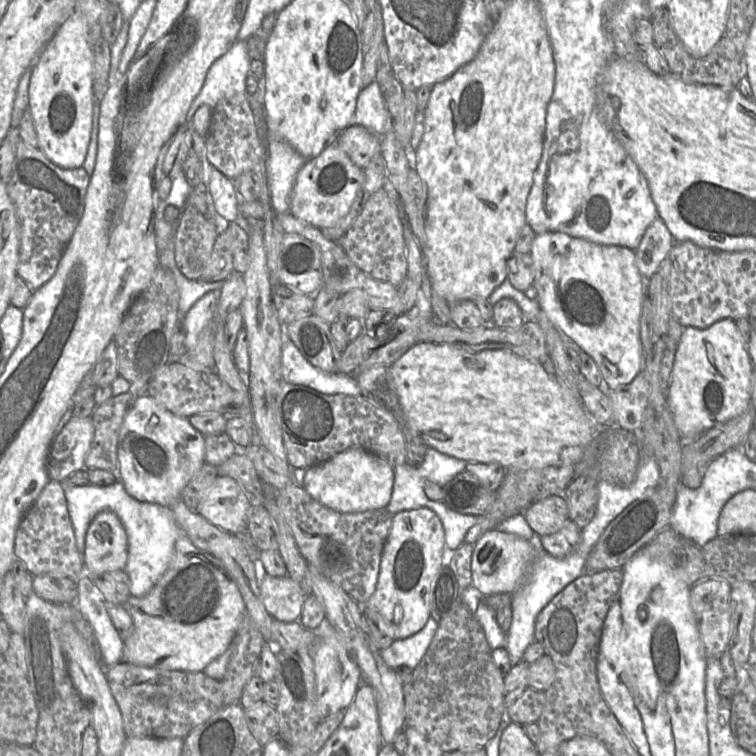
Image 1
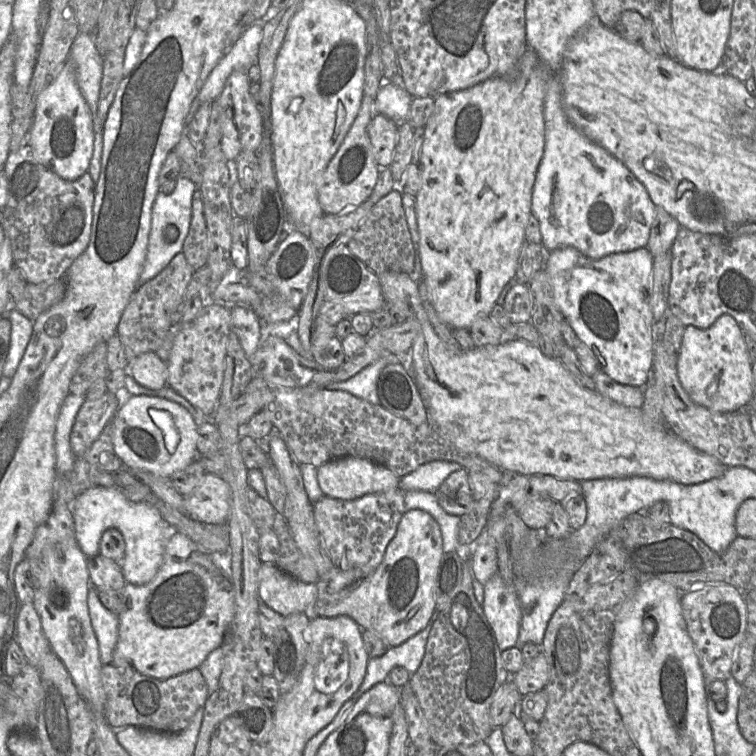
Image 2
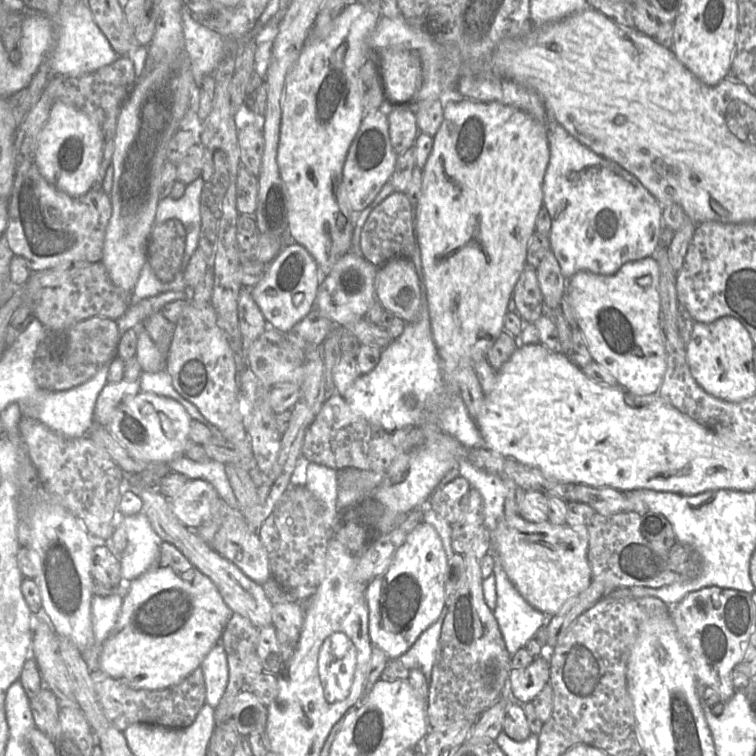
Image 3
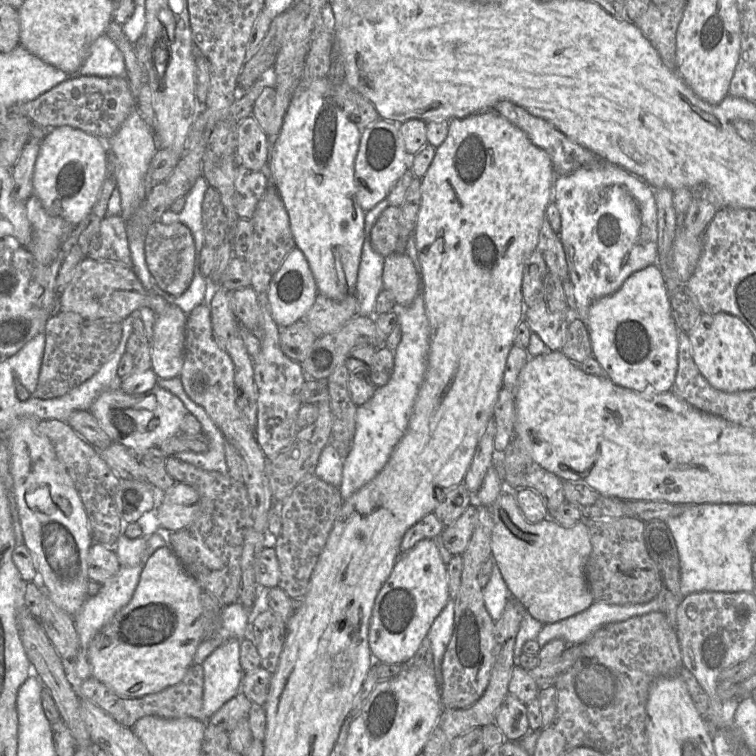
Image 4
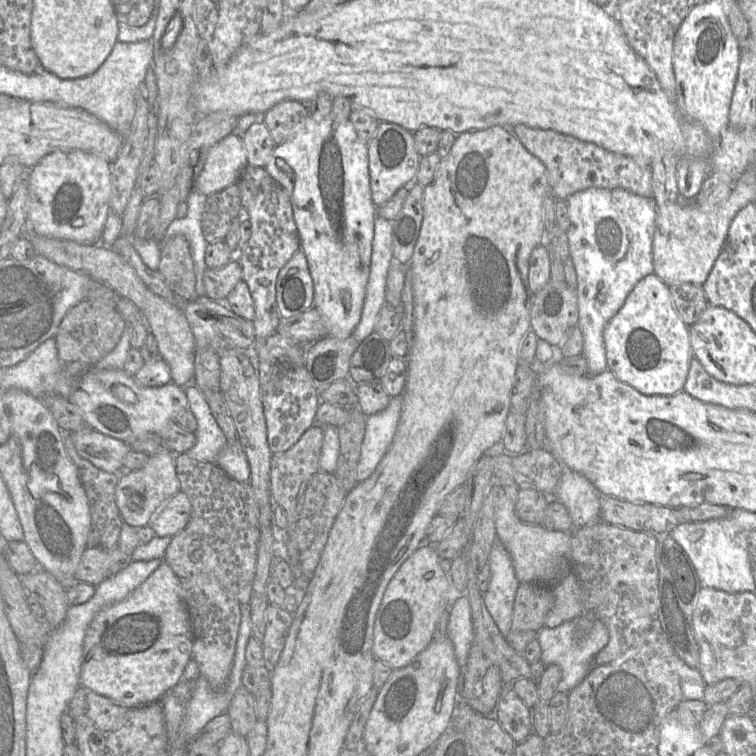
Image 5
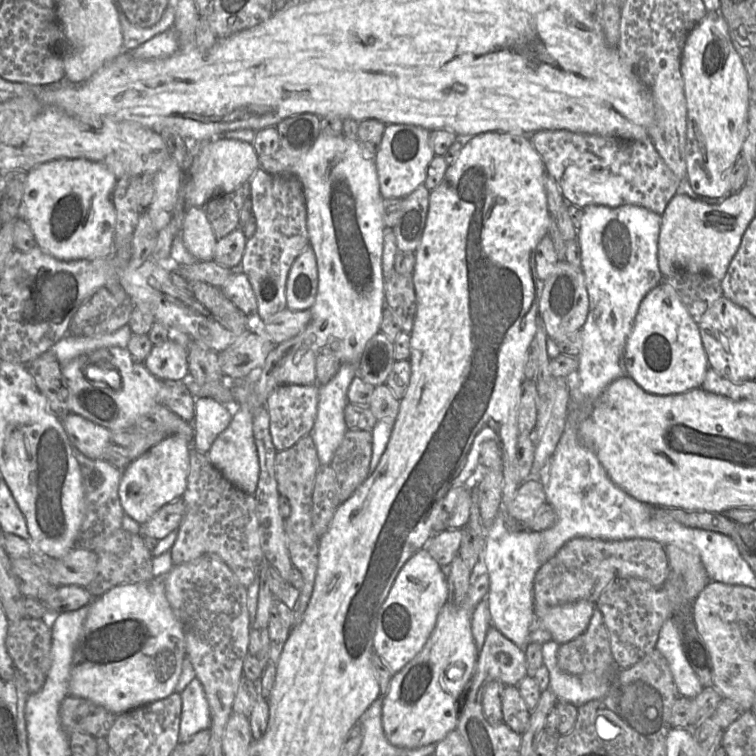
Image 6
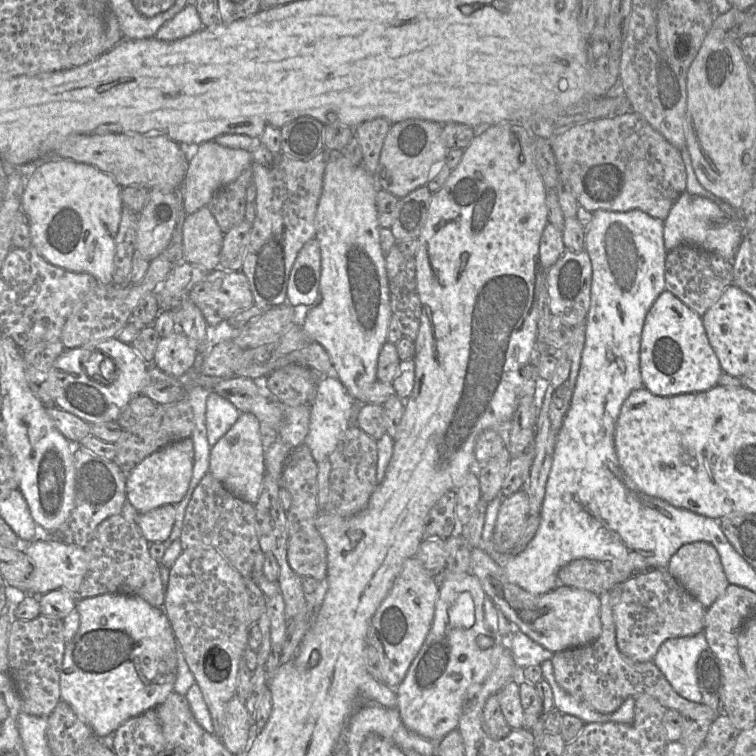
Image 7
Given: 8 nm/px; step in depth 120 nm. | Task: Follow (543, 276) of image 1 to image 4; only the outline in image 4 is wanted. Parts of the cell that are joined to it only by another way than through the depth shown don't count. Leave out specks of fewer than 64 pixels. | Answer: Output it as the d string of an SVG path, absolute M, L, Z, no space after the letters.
M657 264L632 273L614 294L595 301L586 325L592 355L611 382L637 392L671 392L678 369L678 326Z

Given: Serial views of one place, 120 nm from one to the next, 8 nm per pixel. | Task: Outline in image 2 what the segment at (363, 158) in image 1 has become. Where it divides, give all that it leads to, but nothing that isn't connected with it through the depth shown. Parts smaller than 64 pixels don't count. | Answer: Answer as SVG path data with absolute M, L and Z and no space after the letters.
M376 114L368 126L368 134L378 165L389 167L399 138L399 125L382 114Z

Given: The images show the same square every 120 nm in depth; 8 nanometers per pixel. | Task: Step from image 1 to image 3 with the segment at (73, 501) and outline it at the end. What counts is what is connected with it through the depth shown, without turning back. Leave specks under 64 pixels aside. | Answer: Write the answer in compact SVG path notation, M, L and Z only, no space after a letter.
M143 512L123 516L118 527L124 528L128 540L120 560L121 575L123 580L133 581L155 564L163 540Z

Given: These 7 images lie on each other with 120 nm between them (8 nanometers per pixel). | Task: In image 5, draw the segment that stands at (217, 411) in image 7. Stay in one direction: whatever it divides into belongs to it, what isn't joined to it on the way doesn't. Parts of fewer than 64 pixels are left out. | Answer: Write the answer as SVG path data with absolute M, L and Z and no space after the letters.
M188 384L184 390L189 408L197 420L196 443L187 451L187 455L201 462L216 463L217 456L227 445L227 438L200 389Z

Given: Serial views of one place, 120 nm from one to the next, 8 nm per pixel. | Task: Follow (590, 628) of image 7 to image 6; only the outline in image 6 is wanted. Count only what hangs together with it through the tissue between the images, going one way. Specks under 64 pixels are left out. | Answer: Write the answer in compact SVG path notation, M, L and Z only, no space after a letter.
M580 600L551 607L536 619L536 625L550 632L559 645L581 635L588 627L596 604Z

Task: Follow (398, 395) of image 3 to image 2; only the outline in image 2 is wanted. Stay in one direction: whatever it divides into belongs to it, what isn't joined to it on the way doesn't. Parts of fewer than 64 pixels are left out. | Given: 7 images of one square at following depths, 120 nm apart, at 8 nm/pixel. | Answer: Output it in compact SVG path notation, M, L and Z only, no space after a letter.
M387 351L377 361L364 368L350 379L328 385L326 388L350 393L371 404L380 404L377 394L377 381L381 371L387 365L394 362L403 362L411 371L409 354L406 356L398 356Z

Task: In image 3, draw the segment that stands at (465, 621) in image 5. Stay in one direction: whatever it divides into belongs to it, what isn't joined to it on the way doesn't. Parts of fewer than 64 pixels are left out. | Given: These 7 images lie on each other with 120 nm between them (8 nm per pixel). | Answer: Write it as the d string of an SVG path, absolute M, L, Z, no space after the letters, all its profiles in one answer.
M444 606L437 620L419 636L407 652L395 659L402 663L408 670L420 669L427 679L428 688L436 658L441 628L447 611L448 608Z

